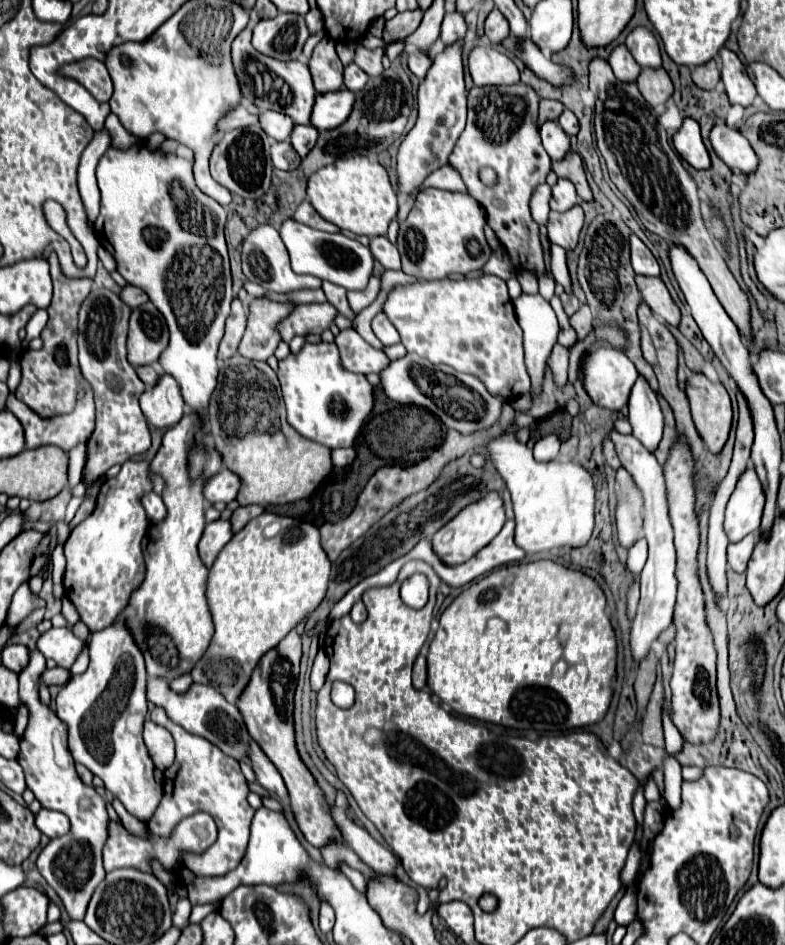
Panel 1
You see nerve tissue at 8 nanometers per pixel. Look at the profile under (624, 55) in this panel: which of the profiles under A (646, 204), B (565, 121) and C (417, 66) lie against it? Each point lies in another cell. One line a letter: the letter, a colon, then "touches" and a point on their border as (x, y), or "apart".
A: touches (615, 75)
B: apart
C: apart

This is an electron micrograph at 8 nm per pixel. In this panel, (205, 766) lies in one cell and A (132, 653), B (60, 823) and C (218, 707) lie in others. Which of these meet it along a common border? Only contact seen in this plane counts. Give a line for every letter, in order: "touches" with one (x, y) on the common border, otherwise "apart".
A: touches (158, 804)
B: apart
C: touches (196, 734)

